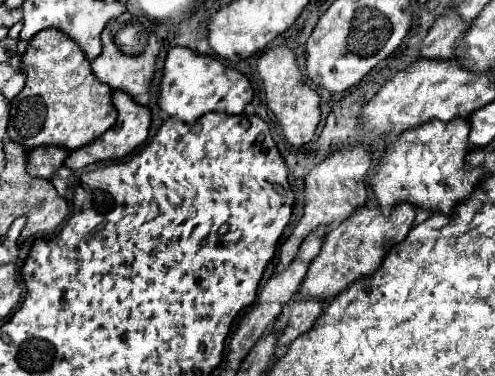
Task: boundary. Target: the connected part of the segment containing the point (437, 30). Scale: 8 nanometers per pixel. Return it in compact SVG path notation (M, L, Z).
M458 14L440 16L420 46L420 56L426 60L450 60L454 56L454 42L468 30L468 26L460 20Z

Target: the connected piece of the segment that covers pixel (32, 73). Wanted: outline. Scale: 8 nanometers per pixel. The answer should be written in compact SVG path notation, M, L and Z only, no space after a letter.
M54 28L38 32L22 54L20 70L26 74L26 86L10 102L8 138L20 142L26 150L36 146L76 150L94 142L116 122L110 88L98 82L80 46L64 32Z

